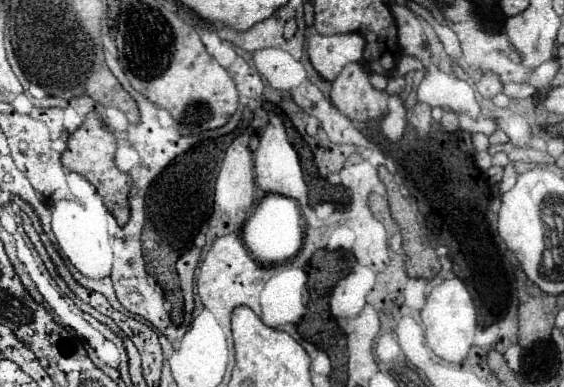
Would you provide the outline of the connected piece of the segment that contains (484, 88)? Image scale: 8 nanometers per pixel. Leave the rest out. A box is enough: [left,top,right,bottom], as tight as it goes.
[476,78,502,98]

